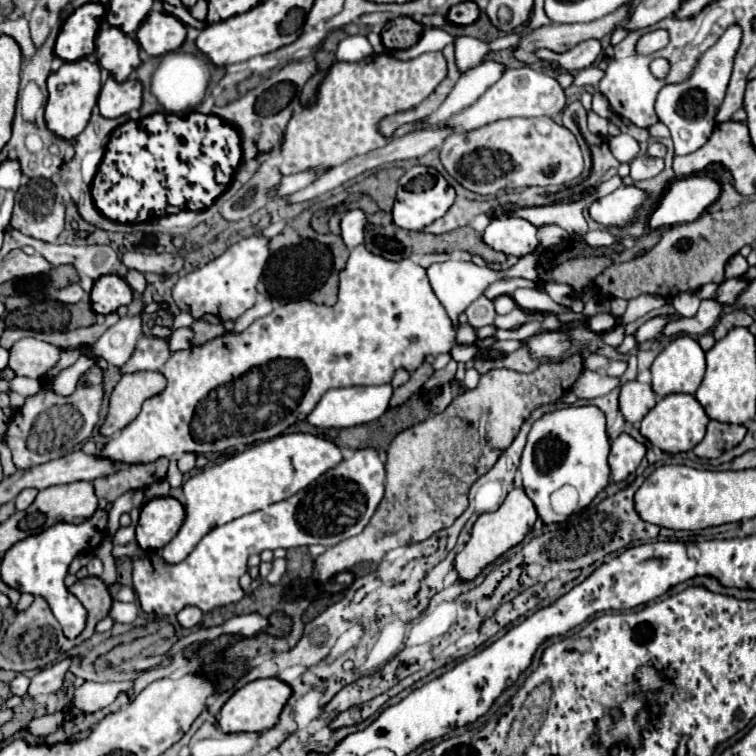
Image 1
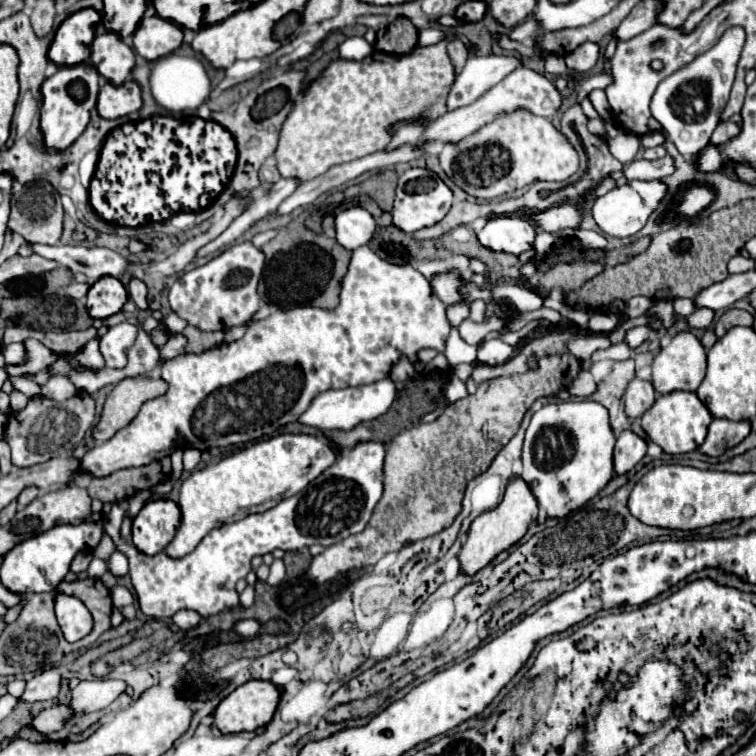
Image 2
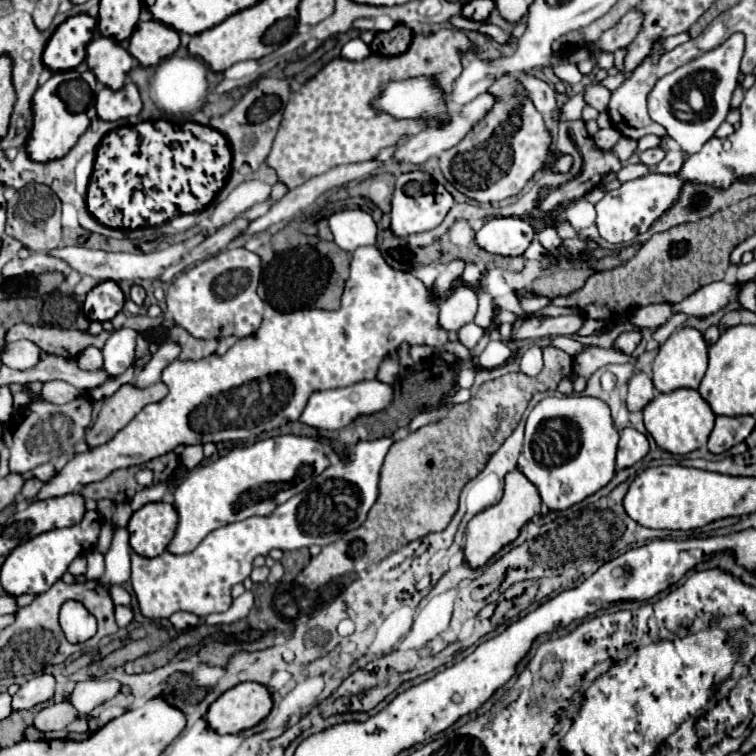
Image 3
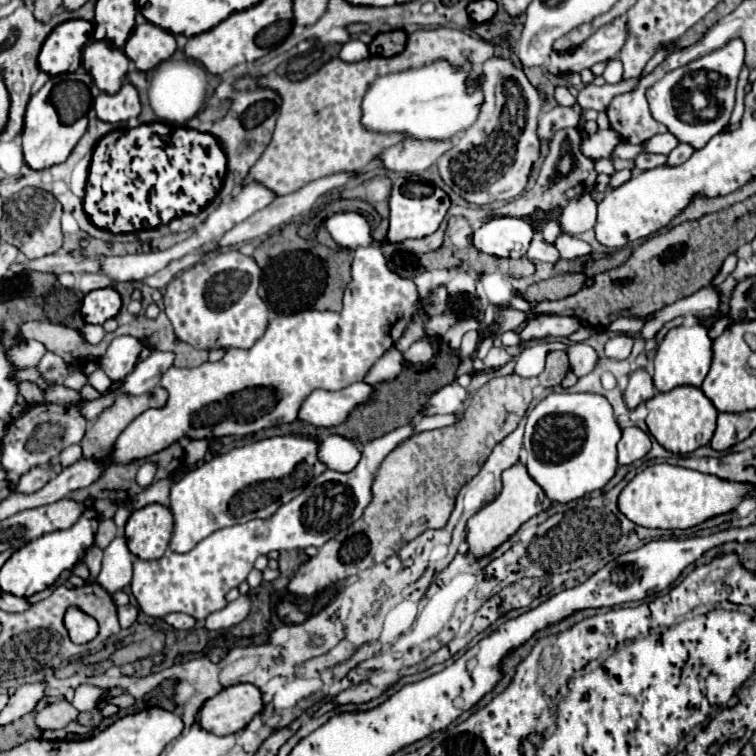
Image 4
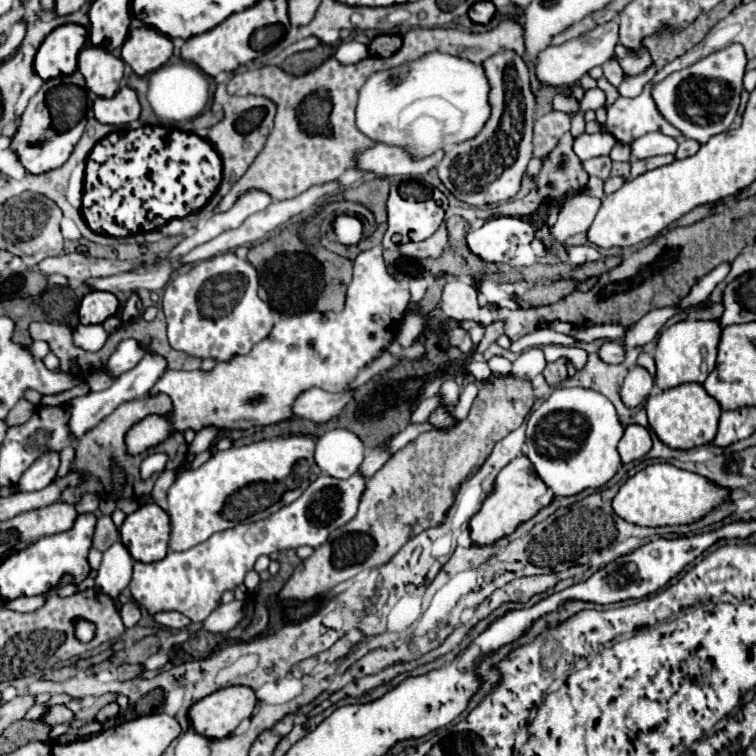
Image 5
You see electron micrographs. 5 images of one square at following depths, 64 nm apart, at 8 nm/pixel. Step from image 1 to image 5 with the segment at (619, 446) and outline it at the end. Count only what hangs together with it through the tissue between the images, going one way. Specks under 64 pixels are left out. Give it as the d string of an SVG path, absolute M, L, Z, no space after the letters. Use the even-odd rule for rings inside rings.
M632 424L624 430L622 440L618 442L618 454L622 458L624 464L638 460L642 456L646 456L652 448L652 438L650 432L638 424Z

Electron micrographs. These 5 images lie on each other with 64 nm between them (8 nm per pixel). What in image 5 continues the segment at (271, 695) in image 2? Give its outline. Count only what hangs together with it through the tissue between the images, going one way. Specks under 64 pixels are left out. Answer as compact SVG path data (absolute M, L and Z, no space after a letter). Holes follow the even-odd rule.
M228 686L196 702L188 716L198 734L208 738L226 738L242 720L252 716L256 704L258 698L252 688Z

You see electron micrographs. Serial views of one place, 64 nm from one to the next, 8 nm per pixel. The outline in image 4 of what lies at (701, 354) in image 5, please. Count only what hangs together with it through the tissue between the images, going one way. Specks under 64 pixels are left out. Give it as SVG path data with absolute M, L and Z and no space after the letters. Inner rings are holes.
M678 326L666 334L654 356L654 386L660 392L670 392L676 386L700 386L706 378L712 362L712 340L708 338L708 328Z

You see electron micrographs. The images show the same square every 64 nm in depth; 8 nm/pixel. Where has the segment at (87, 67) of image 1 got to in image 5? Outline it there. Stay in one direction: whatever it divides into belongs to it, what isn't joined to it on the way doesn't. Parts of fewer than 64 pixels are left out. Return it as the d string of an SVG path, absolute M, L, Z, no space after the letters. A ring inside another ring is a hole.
M44 82L38 94L28 102L28 108L24 110L18 122L18 130L12 136L12 150L20 156L22 166L32 174L42 174L62 166L84 132L86 108L88 108L86 88L80 88L76 84L54 86L50 82Z

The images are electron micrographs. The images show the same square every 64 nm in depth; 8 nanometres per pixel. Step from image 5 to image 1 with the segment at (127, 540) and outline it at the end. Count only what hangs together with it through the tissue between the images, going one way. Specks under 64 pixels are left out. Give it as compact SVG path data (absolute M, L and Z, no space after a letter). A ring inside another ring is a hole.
M172 496L152 498L142 506L136 526L138 546L146 552L156 552L166 546L184 522L184 506Z

